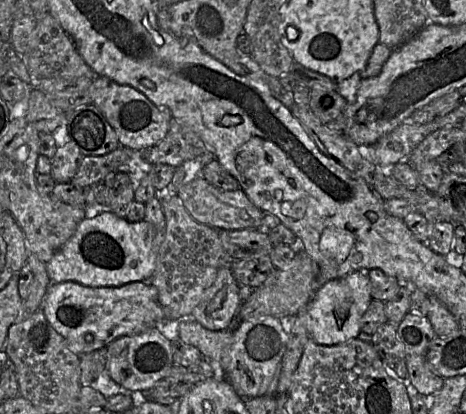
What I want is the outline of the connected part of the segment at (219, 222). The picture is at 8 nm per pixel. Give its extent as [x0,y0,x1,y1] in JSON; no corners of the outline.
[177,177,264,230]

